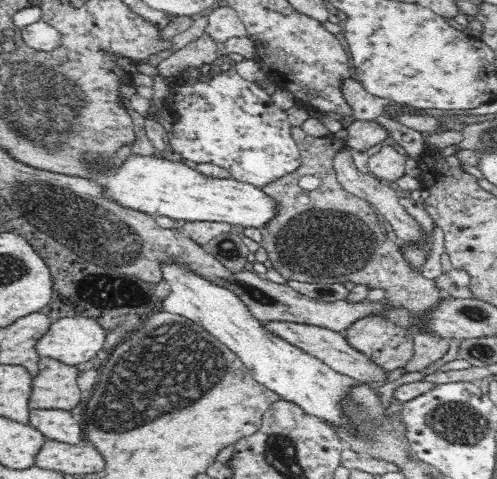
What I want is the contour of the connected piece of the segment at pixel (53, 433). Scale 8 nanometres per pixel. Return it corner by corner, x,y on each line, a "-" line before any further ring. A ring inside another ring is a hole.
31,409
29,425
40,430
47,439
67,444
80,444
85,441
81,434
83,423
73,417
71,411
61,409

